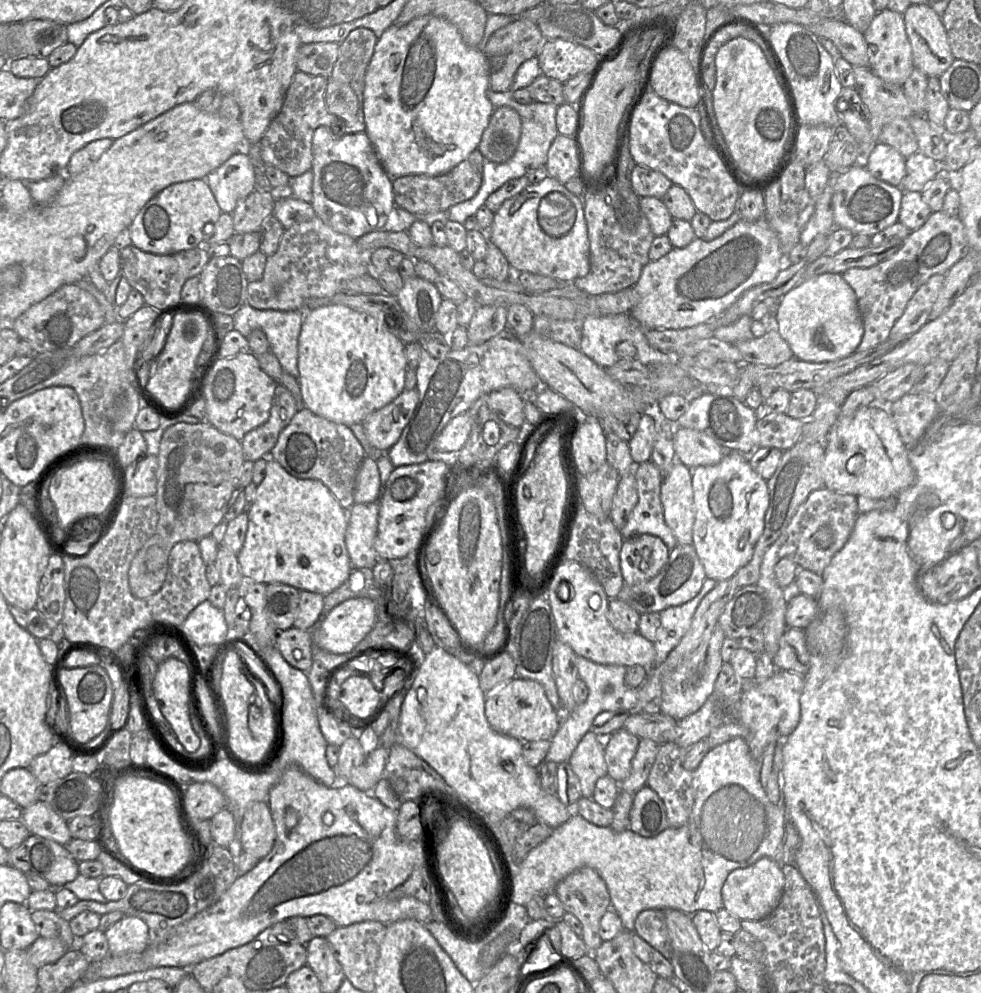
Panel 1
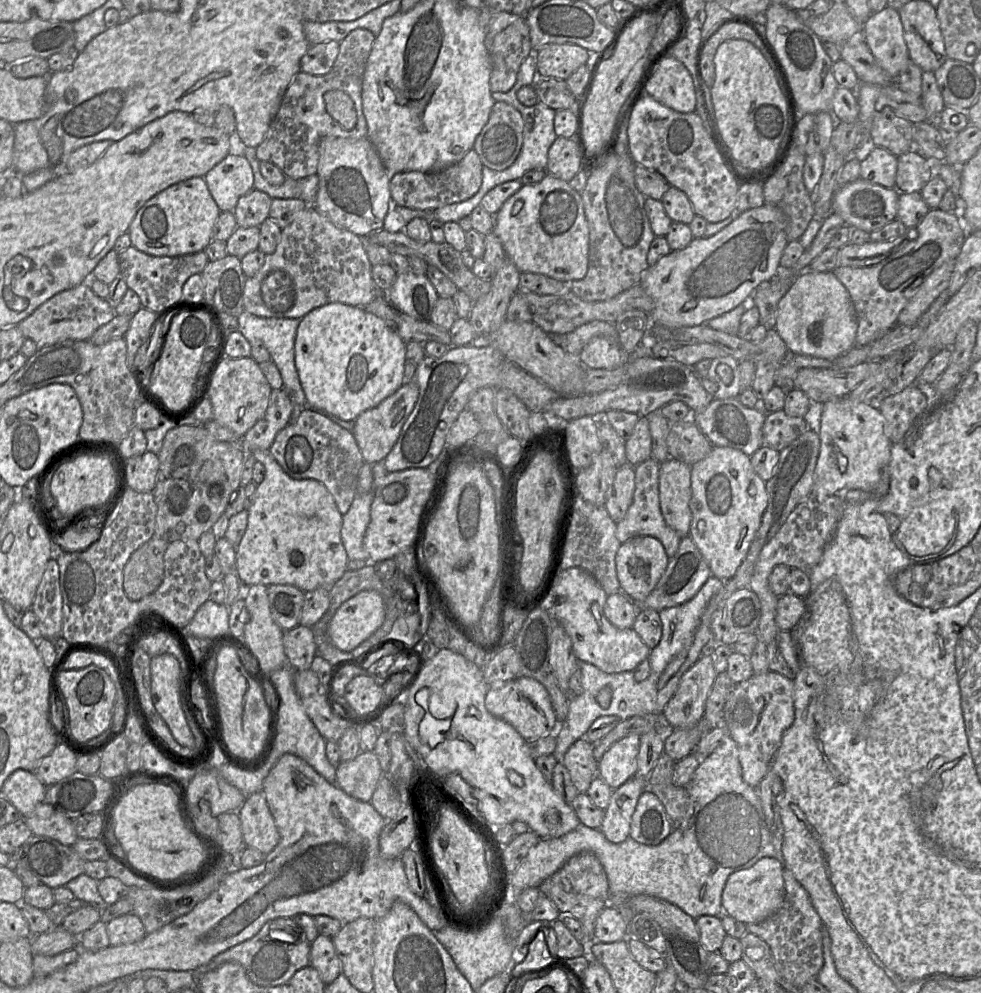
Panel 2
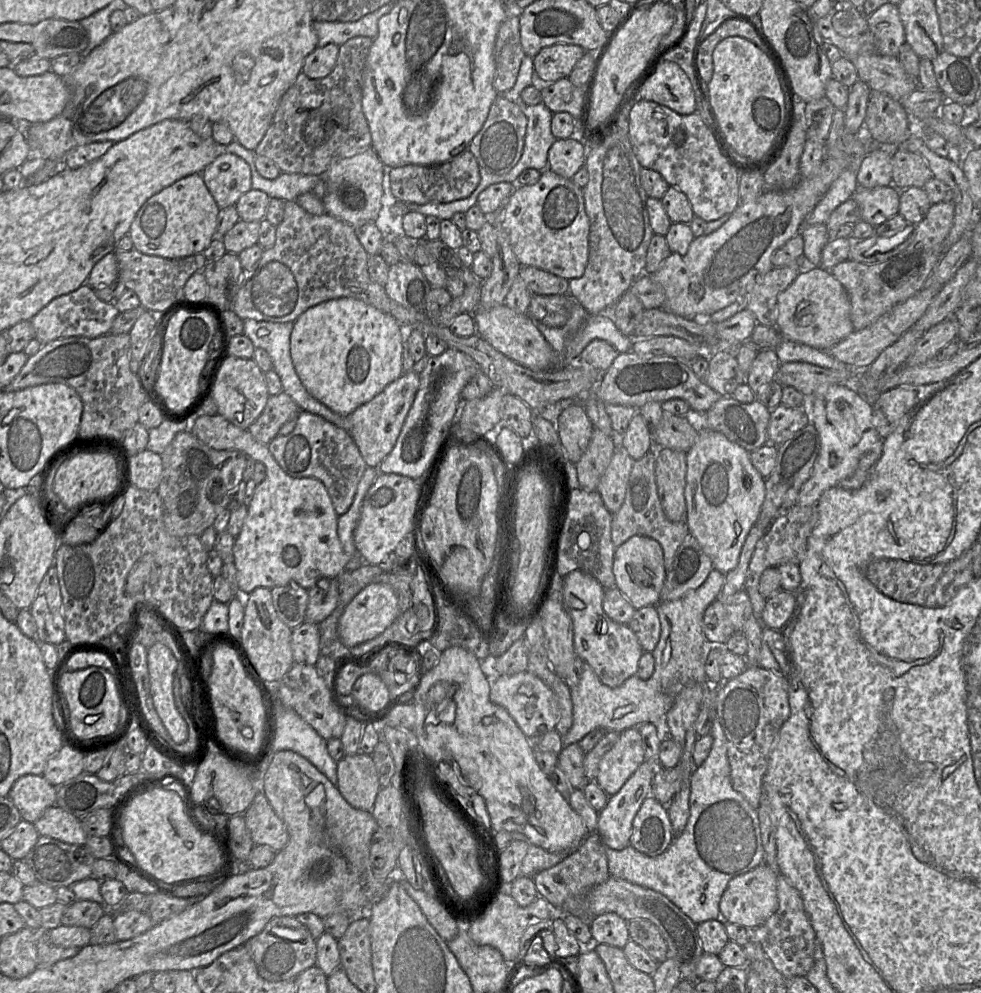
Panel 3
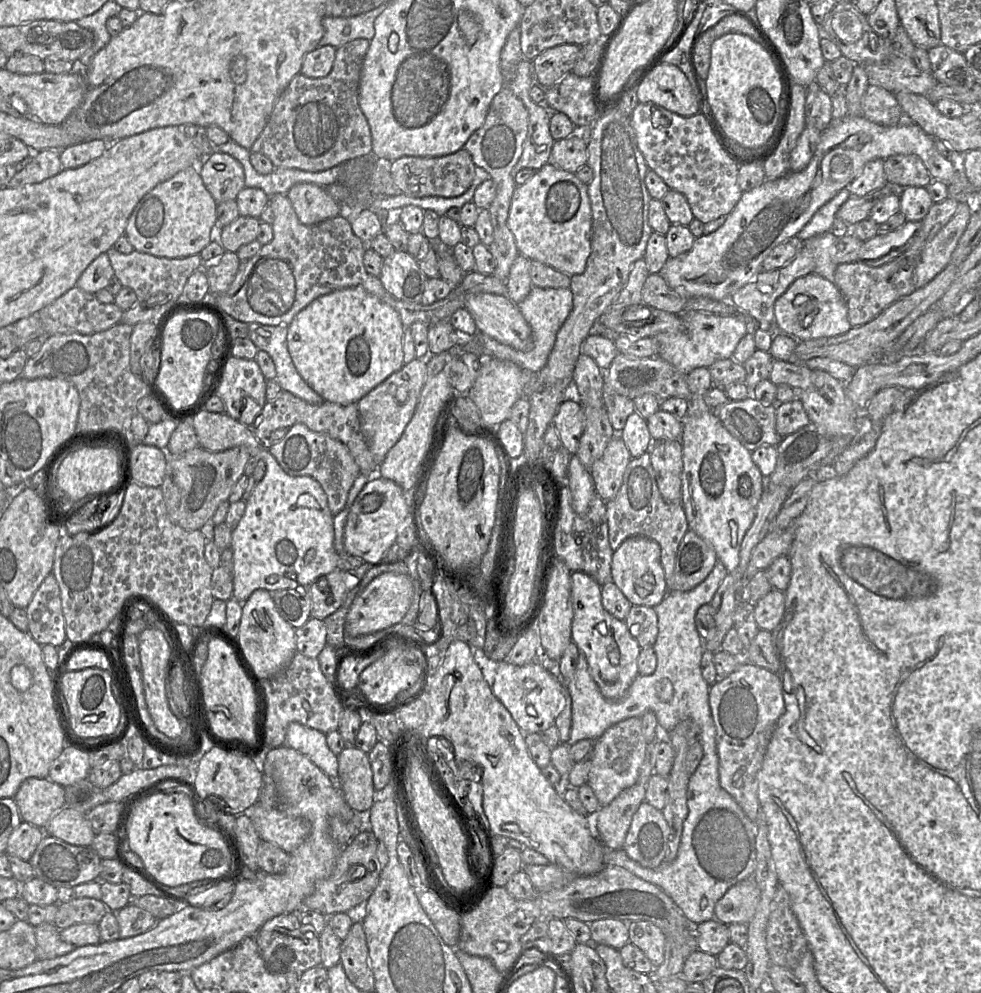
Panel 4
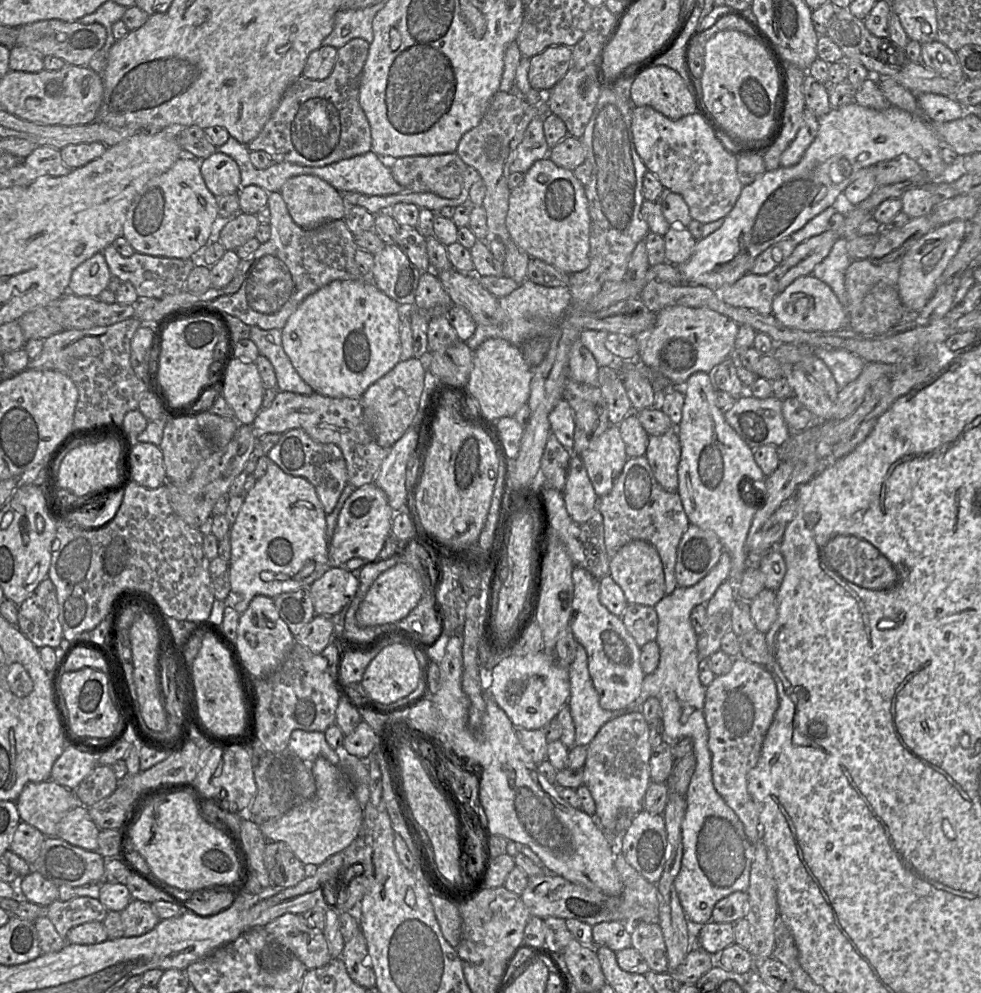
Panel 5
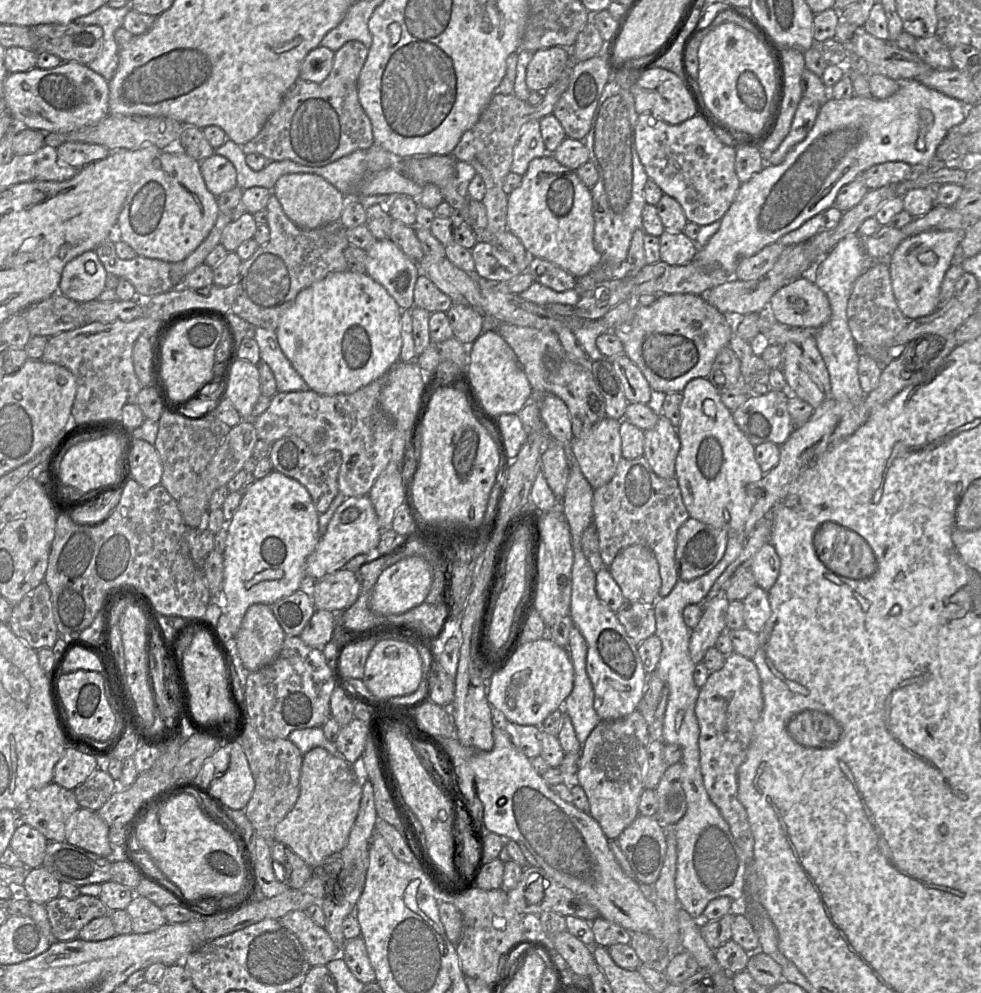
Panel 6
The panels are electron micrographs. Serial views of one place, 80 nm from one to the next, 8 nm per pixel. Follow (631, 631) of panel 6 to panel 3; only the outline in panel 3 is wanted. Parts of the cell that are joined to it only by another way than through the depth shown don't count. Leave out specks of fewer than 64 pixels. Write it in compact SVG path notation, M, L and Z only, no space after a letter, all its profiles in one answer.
M656 606L636 609L627 624L634 632L644 652L652 652L659 642L661 623Z

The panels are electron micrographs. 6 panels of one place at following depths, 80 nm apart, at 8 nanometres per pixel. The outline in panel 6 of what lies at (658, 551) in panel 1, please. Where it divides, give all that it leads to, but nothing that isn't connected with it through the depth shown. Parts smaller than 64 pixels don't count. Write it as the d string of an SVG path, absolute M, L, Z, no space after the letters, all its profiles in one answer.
M634 544L621 549L608 570L626 600L654 605L660 598L659 564L650 548Z

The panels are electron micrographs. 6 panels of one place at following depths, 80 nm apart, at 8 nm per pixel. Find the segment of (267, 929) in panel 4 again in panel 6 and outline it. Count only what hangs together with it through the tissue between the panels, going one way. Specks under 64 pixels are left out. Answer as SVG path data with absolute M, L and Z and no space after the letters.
M291 911L278 921L298 938L311 967L326 966L340 955L341 947L333 942L324 927L318 926L304 911Z

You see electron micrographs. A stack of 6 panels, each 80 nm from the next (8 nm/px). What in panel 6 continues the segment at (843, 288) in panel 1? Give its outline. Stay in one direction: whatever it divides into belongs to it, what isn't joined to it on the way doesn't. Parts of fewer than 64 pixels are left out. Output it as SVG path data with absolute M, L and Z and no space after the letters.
M801 276L771 297L768 313L783 325L815 331L830 320L831 307L812 277Z

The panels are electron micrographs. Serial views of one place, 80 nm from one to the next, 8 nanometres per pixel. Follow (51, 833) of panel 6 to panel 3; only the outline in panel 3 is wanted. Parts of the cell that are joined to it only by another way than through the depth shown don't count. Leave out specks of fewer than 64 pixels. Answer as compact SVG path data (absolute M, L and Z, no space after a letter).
M27 774L19 777L13 783L7 797L18 809L21 815L21 820L34 823L43 815L46 809L55 805L56 788L50 784L42 775Z

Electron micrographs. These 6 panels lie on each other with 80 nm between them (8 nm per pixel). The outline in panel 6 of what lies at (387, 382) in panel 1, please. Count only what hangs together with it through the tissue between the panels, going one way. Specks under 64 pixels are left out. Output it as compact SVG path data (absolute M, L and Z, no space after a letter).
M331 272L298 293L275 332L283 353L311 390L322 395L351 394L400 361L401 312L395 299L367 273Z

